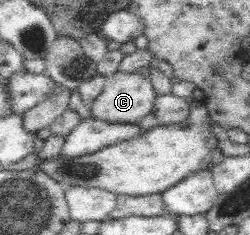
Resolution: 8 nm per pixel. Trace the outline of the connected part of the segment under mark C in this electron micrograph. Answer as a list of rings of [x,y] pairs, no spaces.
[[[115,72],[107,75],[103,91],[89,105],[91,117],[103,123],[133,124],[153,112],[156,95],[152,81],[139,72]]]

